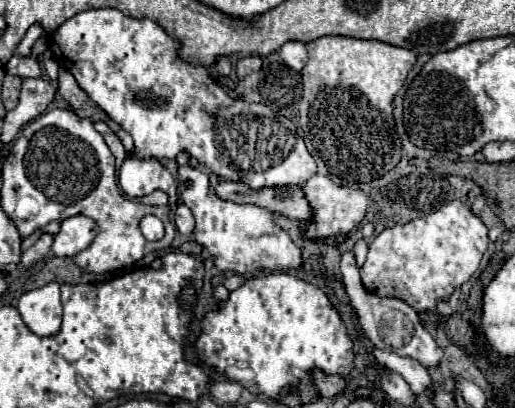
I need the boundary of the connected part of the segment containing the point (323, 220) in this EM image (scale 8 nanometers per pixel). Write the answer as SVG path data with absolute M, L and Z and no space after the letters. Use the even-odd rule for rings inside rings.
M313 175L301 191L313 211L311 221L309 221L309 239L327 239L327 237L341 235L341 233L347 235L349 231L353 231L359 223L363 223L367 219L371 199L361 189L335 185L325 175Z

